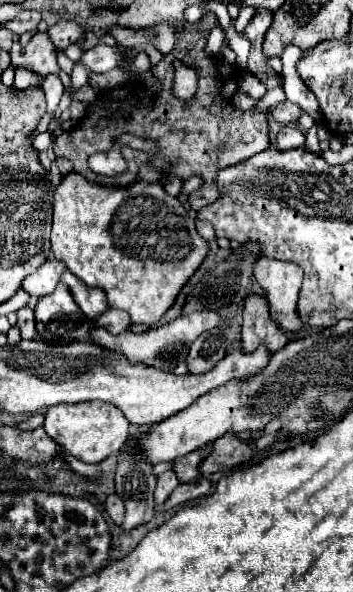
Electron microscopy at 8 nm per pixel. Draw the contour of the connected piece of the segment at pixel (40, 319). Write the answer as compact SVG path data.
M59 284L53 294L37 302L35 320L37 334L45 342L69 344L89 338L89 320L83 316L65 284Z

